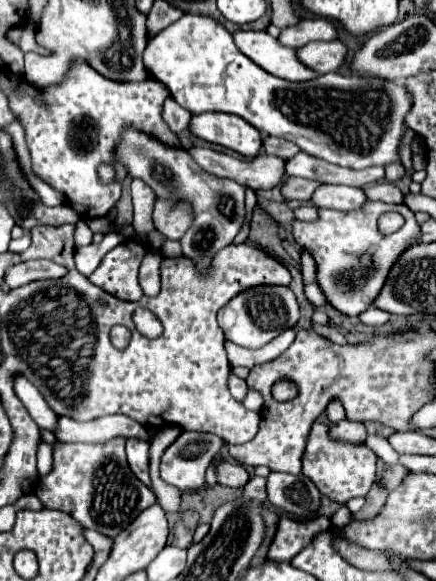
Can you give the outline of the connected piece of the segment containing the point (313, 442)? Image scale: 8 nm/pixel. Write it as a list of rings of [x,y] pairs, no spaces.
[[[315,423],[307,437],[307,455],[303,455],[303,475],[307,475],[321,495],[335,503],[347,503],[353,497],[365,497],[377,475],[377,455],[367,445],[337,441],[329,435],[329,425]]]

